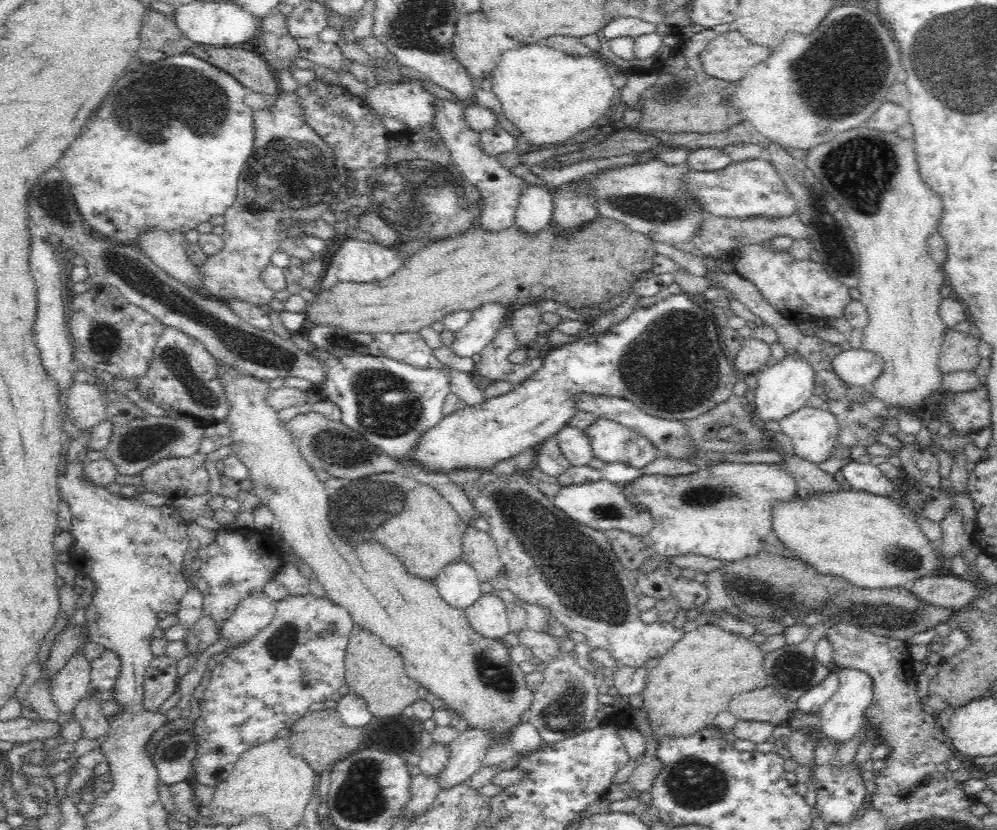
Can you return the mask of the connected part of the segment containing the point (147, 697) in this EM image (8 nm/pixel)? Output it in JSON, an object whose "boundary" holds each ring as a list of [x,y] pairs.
{"boundary":[[[165,654],[156,655],[151,661],[143,681],[143,706],[146,711],[157,713],[160,706],[178,690],[177,662]]]}

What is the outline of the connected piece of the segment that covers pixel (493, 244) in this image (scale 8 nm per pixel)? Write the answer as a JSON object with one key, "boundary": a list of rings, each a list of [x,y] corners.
{"boundary":[[[600,214],[581,230],[573,231],[572,235],[556,233],[554,222],[546,231],[536,235],[524,235],[514,224],[498,233],[479,227],[476,233],[472,230],[459,232],[418,250],[389,278],[366,283],[338,282],[328,290],[316,289],[315,301],[307,303],[303,313],[305,320],[314,326],[337,326],[348,332],[399,334],[419,333],[422,328],[440,322],[456,310],[474,310],[498,301],[508,307],[514,305],[514,308],[542,299],[554,300],[573,309],[607,307],[613,296],[625,294],[634,282],[651,273],[654,256],[658,254],[652,239]]]}

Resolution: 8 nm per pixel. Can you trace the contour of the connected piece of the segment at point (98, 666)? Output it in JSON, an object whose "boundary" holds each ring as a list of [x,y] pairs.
{"boundary":[[[105,649],[102,656],[91,662],[90,689],[103,693],[111,692],[120,674],[120,657],[111,650]]]}

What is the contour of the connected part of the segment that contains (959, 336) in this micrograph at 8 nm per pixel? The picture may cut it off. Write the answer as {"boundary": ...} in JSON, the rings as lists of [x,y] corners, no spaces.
{"boundary":[[[948,328],[944,334],[942,350],[938,359],[938,368],[942,373],[957,370],[973,371],[981,358],[978,355],[980,339],[972,334],[964,334],[953,328]]]}

